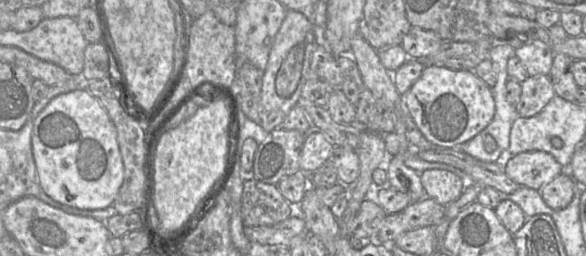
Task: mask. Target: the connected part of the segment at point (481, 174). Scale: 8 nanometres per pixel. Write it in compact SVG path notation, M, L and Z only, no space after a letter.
M435 147L418 151L417 156L428 162L439 162L460 169L468 176L468 181L495 188L502 195L509 195L521 186L505 173L505 166L476 159L458 149Z

